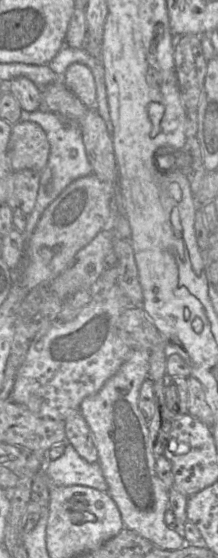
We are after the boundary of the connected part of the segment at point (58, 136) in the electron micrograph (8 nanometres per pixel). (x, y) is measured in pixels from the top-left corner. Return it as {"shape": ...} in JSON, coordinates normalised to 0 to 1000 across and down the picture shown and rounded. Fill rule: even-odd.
{"shape":[[[179,195],[156,201],[96,199],[92,217],[142,217],[188,226],[211,238],[229,258],[229,276],[211,299],[188,306],[174,349],[151,378],[128,385],[128,398],[119,412],[110,414],[110,435],[133,434],[165,403],[202,380],[202,376],[234,366],[335,324],[413,314],[427,310],[427,301],[399,283],[390,262],[381,258],[372,231],[358,222],[303,222],[252,203]],[[326,271],[349,271],[349,280],[326,280]],[[239,319],[248,341],[234,348],[216,348],[206,341],[211,330]]]}

